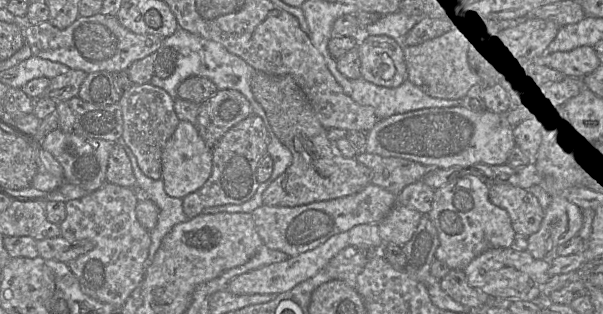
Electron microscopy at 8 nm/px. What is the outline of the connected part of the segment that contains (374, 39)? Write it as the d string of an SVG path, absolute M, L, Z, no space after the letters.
M362 35L358 44L361 77L375 85L396 88L407 79L403 45L386 35Z

